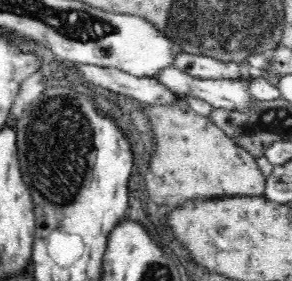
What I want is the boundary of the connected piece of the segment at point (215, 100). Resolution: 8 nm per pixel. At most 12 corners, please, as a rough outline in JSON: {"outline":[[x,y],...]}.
{"outline":[[175,66],[155,79],[173,98],[247,108],[241,81],[203,80]]}

